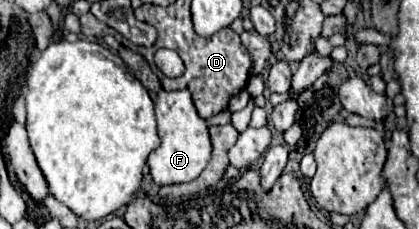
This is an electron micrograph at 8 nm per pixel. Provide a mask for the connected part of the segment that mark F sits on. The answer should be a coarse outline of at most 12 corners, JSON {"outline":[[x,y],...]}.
{"outline":[[190,91],[156,95],[158,185],[194,181],[212,157]]}

